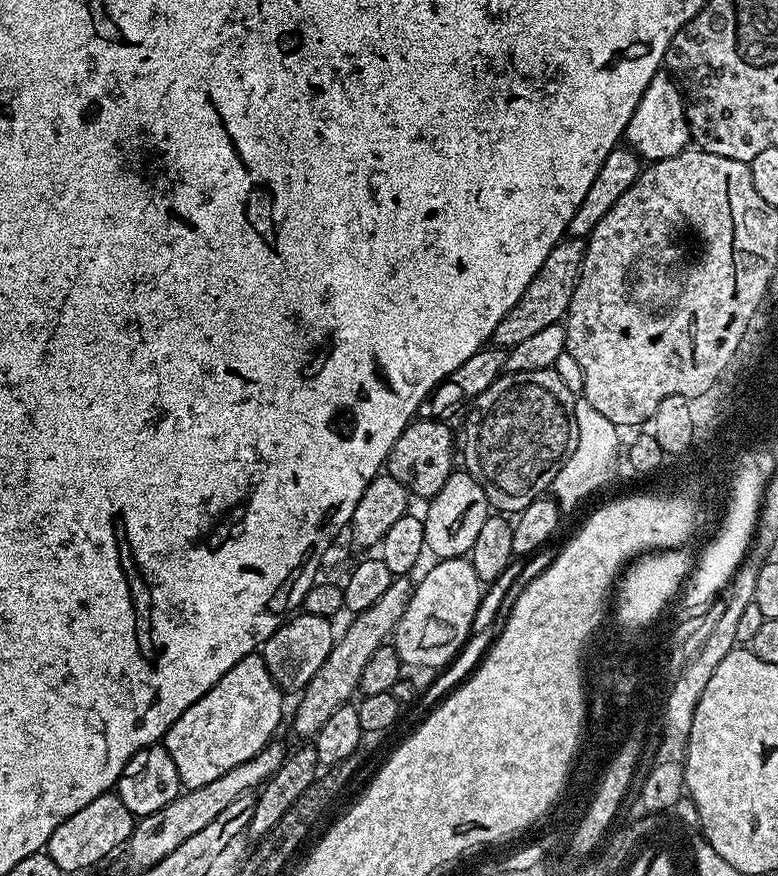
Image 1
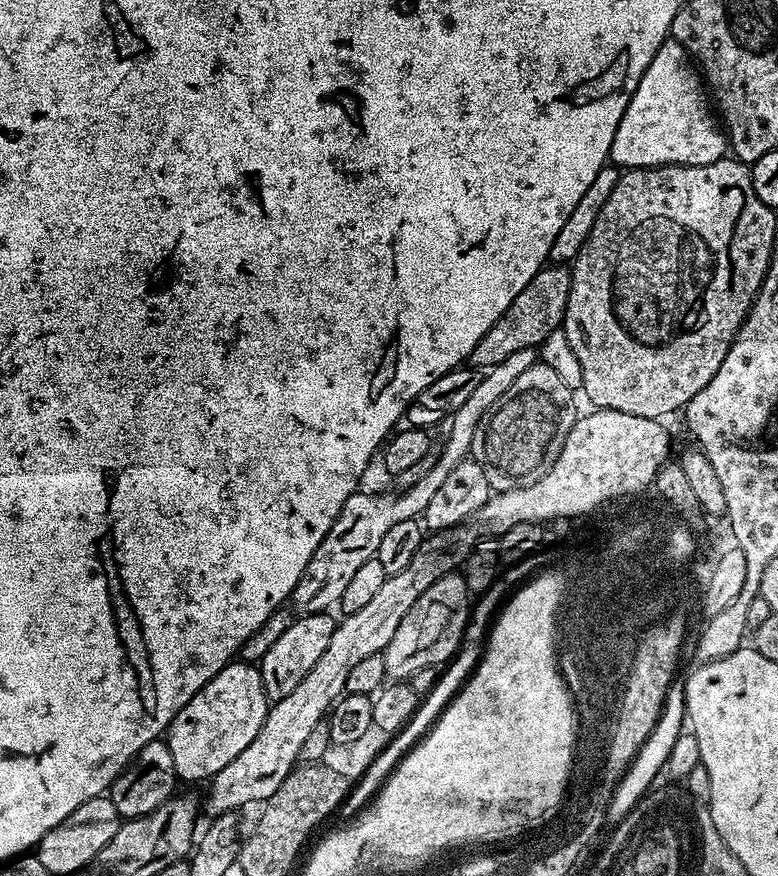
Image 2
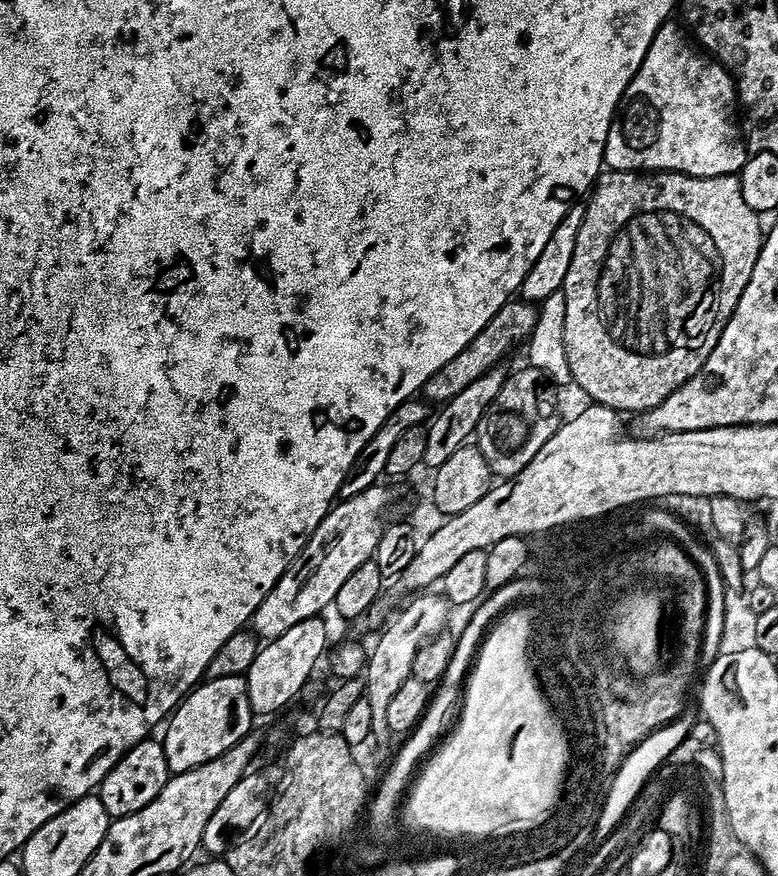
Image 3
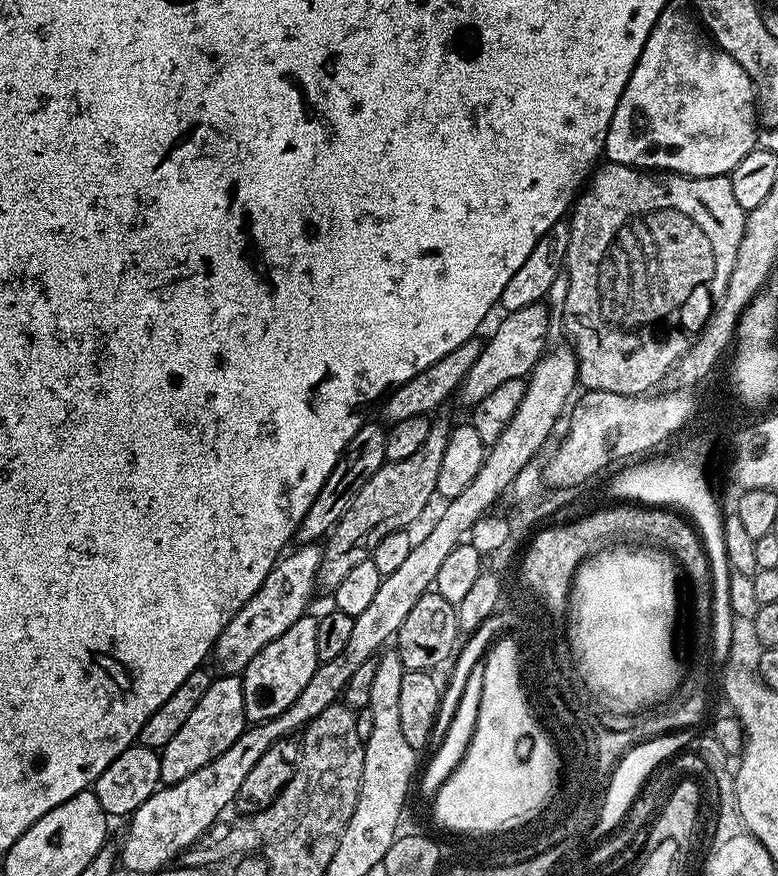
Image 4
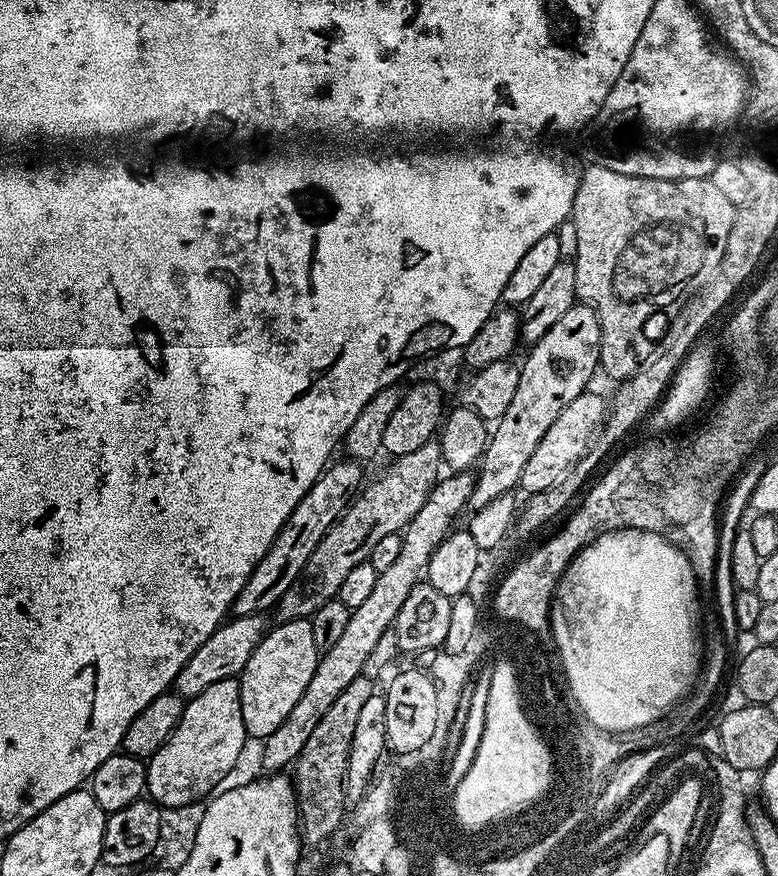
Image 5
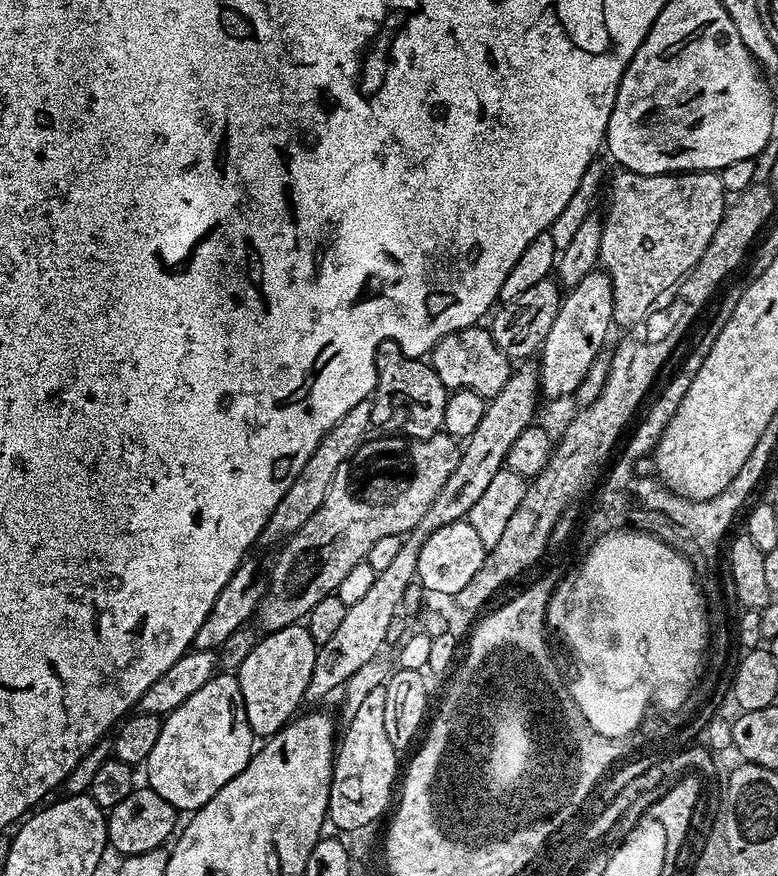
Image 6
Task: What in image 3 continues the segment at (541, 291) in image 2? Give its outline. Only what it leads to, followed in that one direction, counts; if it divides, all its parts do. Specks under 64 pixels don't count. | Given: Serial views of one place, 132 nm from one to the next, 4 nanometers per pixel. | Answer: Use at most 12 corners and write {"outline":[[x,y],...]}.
{"outline":[[509,300],[422,389],[444,405],[535,328],[535,303]]}

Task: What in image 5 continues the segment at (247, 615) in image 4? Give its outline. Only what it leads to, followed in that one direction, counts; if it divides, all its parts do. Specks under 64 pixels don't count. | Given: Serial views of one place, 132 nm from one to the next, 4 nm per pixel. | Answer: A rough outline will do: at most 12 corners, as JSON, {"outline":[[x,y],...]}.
{"outline":[[260,614],[221,624],[174,685],[191,698],[239,677],[266,635]]}

